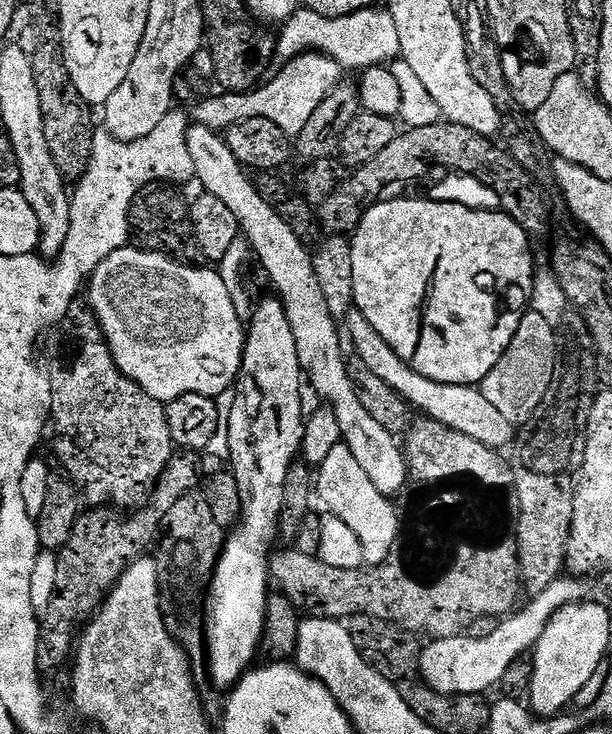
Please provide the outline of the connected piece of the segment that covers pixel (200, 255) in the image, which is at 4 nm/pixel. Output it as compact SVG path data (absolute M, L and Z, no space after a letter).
M153 182L145 186L134 198L128 211L130 236L141 249L161 252L163 256L189 266L200 266L205 263L204 251L198 246L192 229L189 201L184 201L180 192L183 191L171 182Z

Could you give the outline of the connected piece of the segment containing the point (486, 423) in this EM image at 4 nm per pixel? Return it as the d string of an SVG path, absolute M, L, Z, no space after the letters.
M352 310L349 313L346 332L347 328L352 335L352 344L356 347L355 355L360 356L362 362L366 362L370 374L378 374L378 378L382 378L386 386L390 386L403 400L408 401L415 411L417 408L427 419L442 422L474 438L474 442L482 442L497 450L504 450L507 444L509 447L513 443L514 425L506 422L506 418L498 414L498 409L491 402L486 402L484 393L479 387L466 384L443 384L418 374L406 362L402 362L398 354L394 354L394 350L384 341L382 334L378 334L378 330L374 330L374 326L370 326L370 322L366 322L366 318L360 312Z

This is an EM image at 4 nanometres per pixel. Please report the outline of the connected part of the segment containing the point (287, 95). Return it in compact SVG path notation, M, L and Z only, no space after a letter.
M305 51L284 65L267 82L261 83L250 92L219 94L220 96L212 94L201 99L195 105L197 108L194 120L195 123L204 124L213 130L225 130L240 120L266 118L276 123L285 136L295 138L299 136L302 126L310 122L314 110L322 106L326 94L330 94L330 90L334 90L341 83L340 75L342 69L338 62L321 52Z

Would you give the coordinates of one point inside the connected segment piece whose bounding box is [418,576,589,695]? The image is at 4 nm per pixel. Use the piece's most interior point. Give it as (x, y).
(456, 666)

